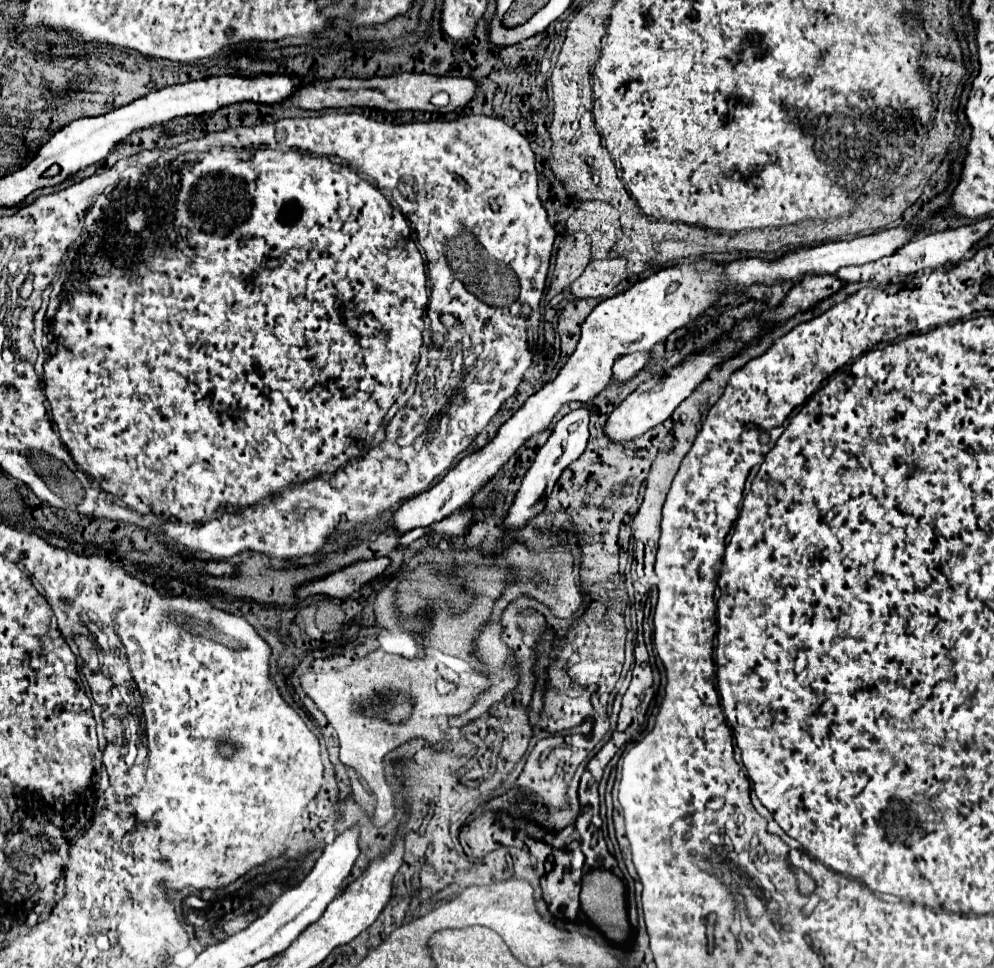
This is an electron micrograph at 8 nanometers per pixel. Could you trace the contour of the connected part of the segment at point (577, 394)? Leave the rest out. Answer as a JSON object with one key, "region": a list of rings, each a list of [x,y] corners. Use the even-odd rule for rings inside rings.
{"region":[[[908,224],[908,226],[878,230],[868,236],[856,236],[846,242],[830,242],[830,244],[820,244],[814,248],[802,248],[796,252],[788,252],[774,262],[748,258],[748,260],[732,262],[728,266],[716,266],[714,262],[692,262],[692,264],[684,264],[684,268],[662,268],[660,272],[648,276],[646,280],[640,280],[640,284],[630,286],[626,292],[602,300],[586,318],[578,348],[568,358],[568,362],[564,364],[556,380],[552,380],[540,392],[530,396],[526,404],[500,428],[500,432],[488,446],[462,458],[434,488],[406,500],[392,514],[388,526],[404,534],[414,528],[426,528],[434,522],[444,520],[450,512],[460,510],[478,492],[478,488],[500,470],[500,466],[504,464],[504,458],[510,458],[530,436],[546,430],[546,426],[552,422],[554,414],[560,410],[562,404],[568,404],[572,400],[590,402],[608,386],[612,378],[612,366],[618,358],[636,354],[636,352],[646,352],[656,342],[668,338],[674,330],[686,326],[686,322],[702,314],[704,308],[708,308],[708,304],[716,300],[716,296],[722,296],[726,286],[744,290],[760,282],[768,282],[768,284],[784,282],[784,280],[796,282],[802,274],[808,274],[808,272],[834,274],[844,266],[860,266],[866,262],[876,262],[884,256],[892,256],[898,248],[914,240],[918,234],[920,234],[920,228]]]}

